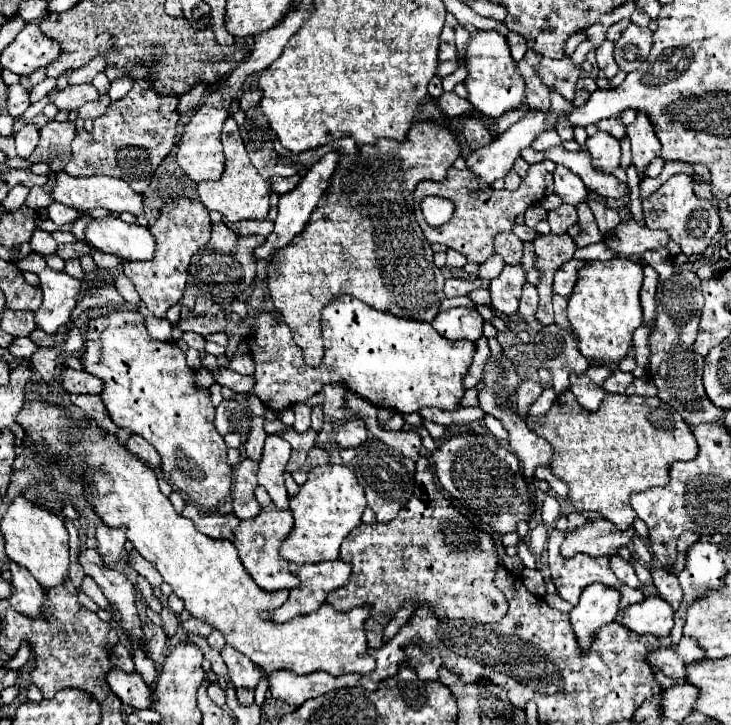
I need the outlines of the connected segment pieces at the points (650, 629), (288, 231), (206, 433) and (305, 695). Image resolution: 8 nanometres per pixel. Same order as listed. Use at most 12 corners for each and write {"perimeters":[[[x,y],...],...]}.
{"perimeters":[[[648,596],[616,616],[636,634],[670,636],[674,610]],[[338,154],[308,168],[280,196],[274,232],[254,250],[270,262],[304,230],[328,186]],[[140,312],[88,322],[80,356],[114,424],[218,510],[232,468],[206,388]],[[262,670],[272,700],[302,706],[336,688],[364,686],[368,678],[326,672],[298,676]]]}

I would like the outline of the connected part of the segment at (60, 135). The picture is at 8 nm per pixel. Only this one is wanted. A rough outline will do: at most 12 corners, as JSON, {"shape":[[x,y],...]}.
{"shape":[[48,122],[30,160],[52,172],[70,162],[72,122]]}

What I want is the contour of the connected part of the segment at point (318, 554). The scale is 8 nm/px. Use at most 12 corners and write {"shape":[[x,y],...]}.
{"shape":[[344,464],[308,472],[290,498],[282,558],[336,560],[366,496]]}

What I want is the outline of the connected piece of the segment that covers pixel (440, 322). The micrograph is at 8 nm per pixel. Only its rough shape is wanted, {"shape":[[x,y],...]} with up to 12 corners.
{"shape":[[472,308],[440,312],[432,326],[448,340],[482,336]]}

